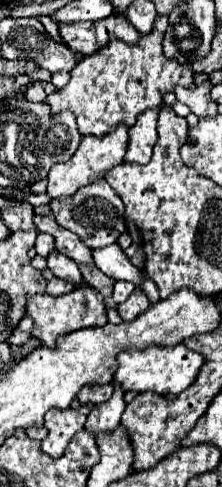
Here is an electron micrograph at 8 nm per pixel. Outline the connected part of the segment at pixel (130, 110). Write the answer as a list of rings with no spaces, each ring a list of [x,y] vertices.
[[[156,28],[144,34],[136,44],[120,42],[112,38],[98,52],[84,56],[84,60],[72,70],[70,82],[46,98],[52,112],[74,112],[78,130],[82,136],[104,136],[112,132],[120,122],[134,126],[136,116],[146,108],[162,106],[162,96],[172,92],[174,86],[192,86],[190,64],[180,64],[174,58],[166,58],[162,52],[162,32]]]

